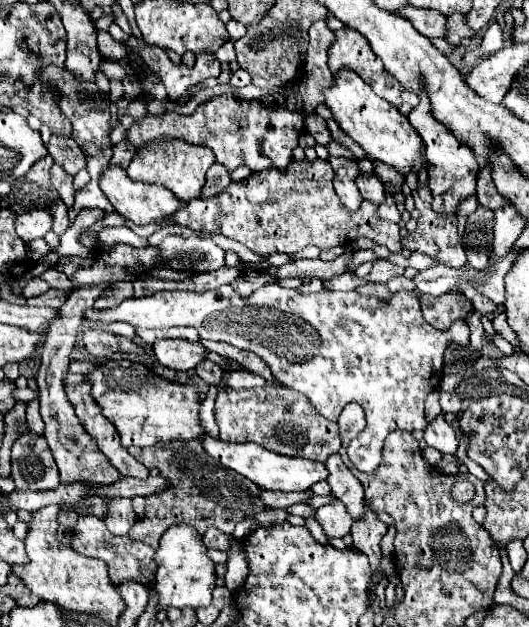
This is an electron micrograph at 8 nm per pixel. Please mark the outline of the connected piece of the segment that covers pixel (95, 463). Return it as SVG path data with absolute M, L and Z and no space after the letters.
M107 283L99 287L81 287L73 291L63 307L59 309L57 319L51 323L45 345L41 351L41 367L37 371L37 385L39 385L39 401L41 401L41 417L45 421L45 439L51 447L51 453L57 461L57 467L61 471L61 483L71 481L91 481L91 483L113 483L121 475L119 471L105 459L105 455L97 449L95 441L89 437L85 427L79 423L73 405L67 401L63 391L63 373L69 367L69 355L75 349L75 339L81 329L85 329L87 319L81 319L85 315L85 309L93 307L93 301L105 291Z

